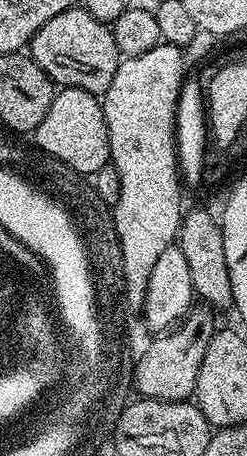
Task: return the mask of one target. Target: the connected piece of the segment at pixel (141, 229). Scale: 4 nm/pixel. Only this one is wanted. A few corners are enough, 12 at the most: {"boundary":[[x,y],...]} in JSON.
{"boundary":[[162,43],[103,95],[111,212],[134,311],[178,240],[187,73]]}

